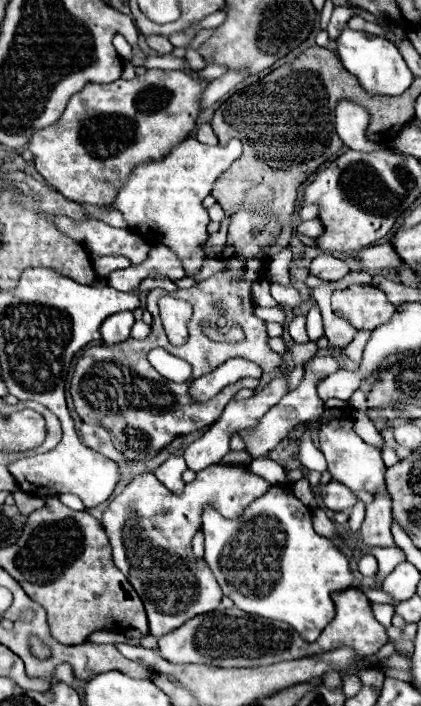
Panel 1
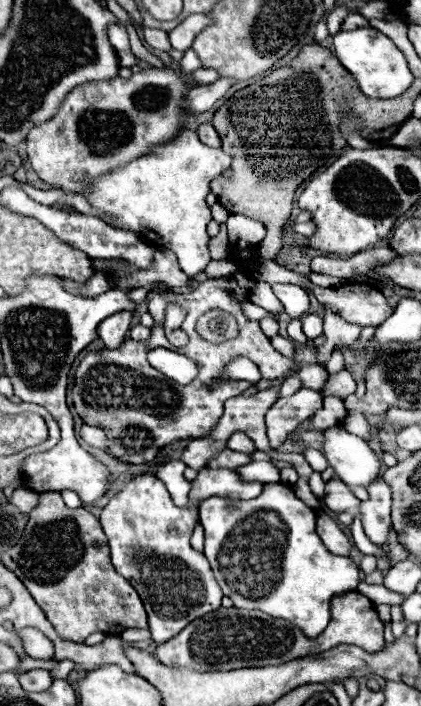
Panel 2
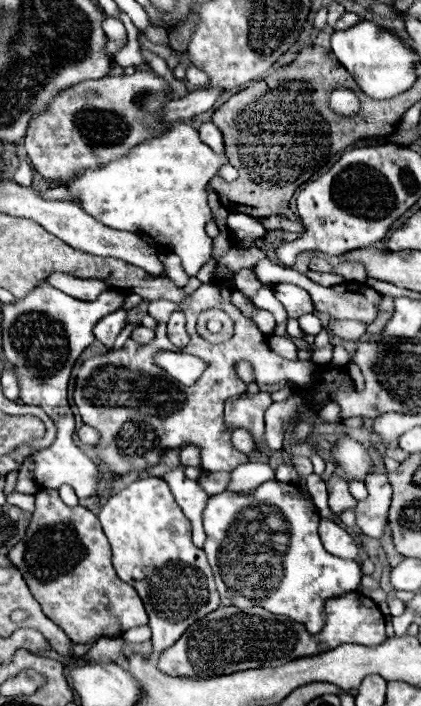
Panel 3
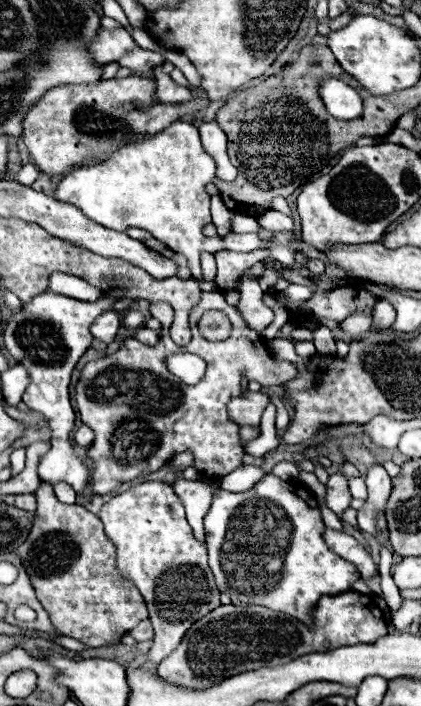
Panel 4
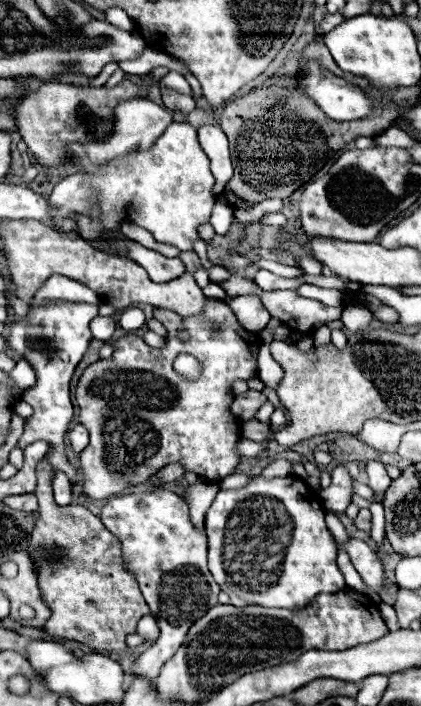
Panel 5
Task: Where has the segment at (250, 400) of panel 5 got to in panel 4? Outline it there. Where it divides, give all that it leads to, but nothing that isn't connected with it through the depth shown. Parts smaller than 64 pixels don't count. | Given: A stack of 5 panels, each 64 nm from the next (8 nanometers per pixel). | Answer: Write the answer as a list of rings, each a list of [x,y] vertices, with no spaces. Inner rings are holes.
[[[244,392],[238,398],[232,398],[226,406],[228,416],[238,426],[260,426],[264,408],[270,404],[270,398],[262,392]]]

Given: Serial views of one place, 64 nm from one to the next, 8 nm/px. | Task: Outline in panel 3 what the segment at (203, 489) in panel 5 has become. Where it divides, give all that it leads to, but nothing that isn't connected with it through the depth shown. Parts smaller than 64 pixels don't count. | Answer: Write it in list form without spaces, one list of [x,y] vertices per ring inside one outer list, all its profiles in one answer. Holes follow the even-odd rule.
[[[176,466],[172,470],[168,470],[162,480],[166,480],[166,484],[170,486],[170,492],[174,496],[174,500],[178,502],[178,506],[184,510],[184,514],[190,518],[192,522],[192,542],[196,544],[196,548],[202,548],[204,544],[204,530],[202,530],[202,508],[206,506],[206,498],[204,492],[198,488],[198,484],[194,480],[188,480],[184,476],[184,466]]]

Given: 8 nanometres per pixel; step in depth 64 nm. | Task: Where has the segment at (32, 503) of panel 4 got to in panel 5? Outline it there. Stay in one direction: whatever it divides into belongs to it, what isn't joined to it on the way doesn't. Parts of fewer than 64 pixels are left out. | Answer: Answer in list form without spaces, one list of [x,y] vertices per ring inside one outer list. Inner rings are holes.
[[[18,494],[18,496],[6,496],[4,504],[10,508],[22,510],[22,512],[36,512],[38,510],[38,500],[34,494]]]

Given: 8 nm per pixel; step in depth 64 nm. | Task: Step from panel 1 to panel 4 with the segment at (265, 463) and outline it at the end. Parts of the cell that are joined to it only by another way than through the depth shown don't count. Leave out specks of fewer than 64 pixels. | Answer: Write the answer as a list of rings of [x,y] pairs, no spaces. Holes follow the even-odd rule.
[[[246,464],[246,466],[240,466],[234,472],[226,474],[222,478],[222,488],[228,492],[244,492],[244,490],[252,488],[258,480],[262,480],[266,474],[268,472],[262,466]]]

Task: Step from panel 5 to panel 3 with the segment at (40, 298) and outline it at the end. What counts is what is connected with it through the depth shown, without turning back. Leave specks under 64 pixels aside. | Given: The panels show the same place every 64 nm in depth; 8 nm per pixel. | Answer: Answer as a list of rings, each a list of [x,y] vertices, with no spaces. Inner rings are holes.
[[[54,272],[50,278],[50,284],[54,284],[54,288],[60,288],[62,292],[78,298],[78,300],[94,300],[100,292],[106,292],[108,286],[102,280],[84,280],[84,278],[74,278],[74,276],[66,276],[60,272]]]

